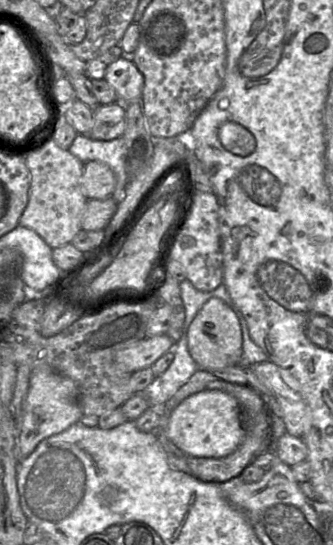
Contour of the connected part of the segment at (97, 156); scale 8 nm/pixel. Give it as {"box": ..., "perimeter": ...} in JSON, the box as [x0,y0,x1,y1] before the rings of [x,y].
{"box":[69,134,127,203],"perimeter":[[[78,134],[69,152],[80,161],[100,161],[107,164],[116,177],[116,187],[112,198],[120,203],[125,198],[127,186],[126,145],[122,137],[113,140],[97,140],[87,134]]]}

